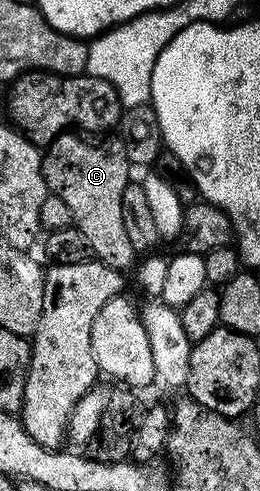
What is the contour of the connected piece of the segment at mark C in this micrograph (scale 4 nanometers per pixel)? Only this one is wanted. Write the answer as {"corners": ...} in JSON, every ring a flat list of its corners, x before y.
{"corners":[[76,131,63,133,43,150,40,166,49,193,70,207,72,225,86,239,91,256,111,269,128,271,138,257,122,223,122,191,130,183,130,166,124,142,104,140,108,139,89,139]]}

